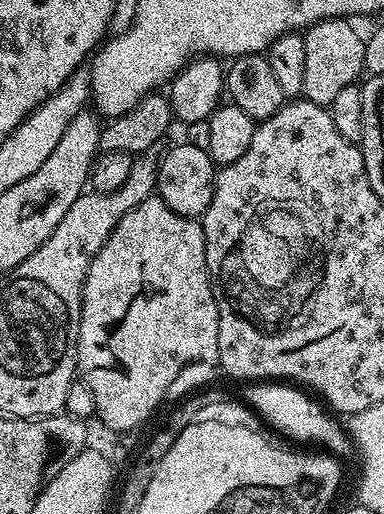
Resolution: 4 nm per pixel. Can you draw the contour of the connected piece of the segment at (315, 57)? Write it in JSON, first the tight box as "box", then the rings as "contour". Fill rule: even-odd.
{"box":[302,18,366,108],"contour":[[[349,18],[325,19],[305,28],[302,35],[304,41],[302,95],[309,103],[329,108],[330,103],[336,101],[336,96],[342,90],[355,86],[363,78],[366,40],[363,32],[358,32],[350,23],[353,22]]]}

